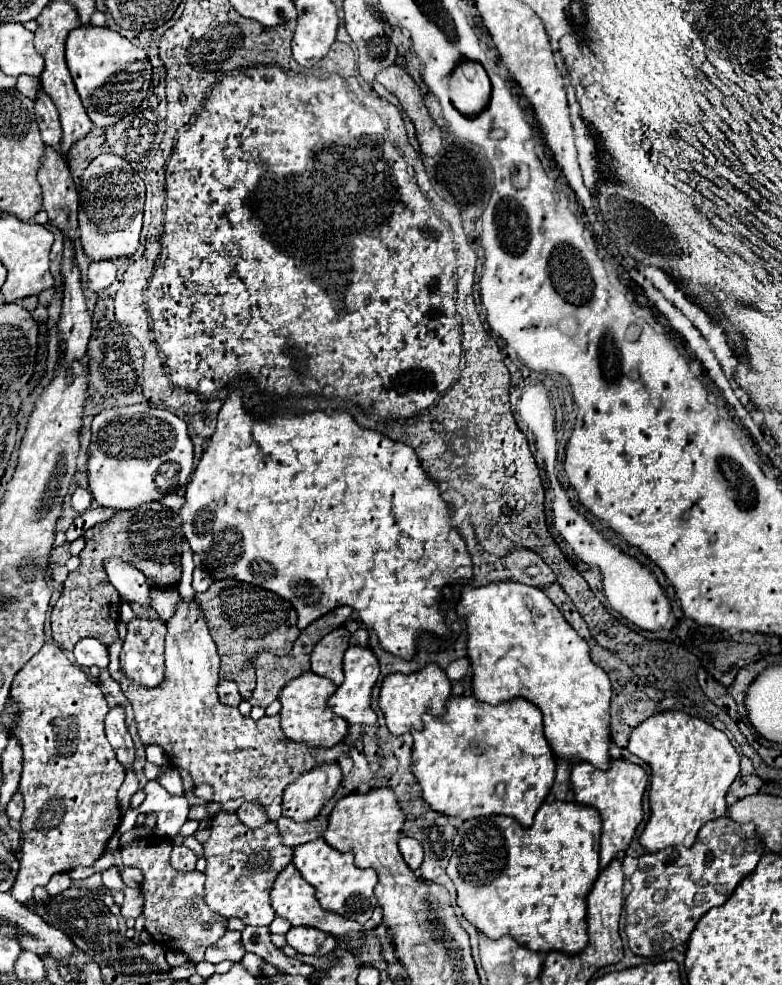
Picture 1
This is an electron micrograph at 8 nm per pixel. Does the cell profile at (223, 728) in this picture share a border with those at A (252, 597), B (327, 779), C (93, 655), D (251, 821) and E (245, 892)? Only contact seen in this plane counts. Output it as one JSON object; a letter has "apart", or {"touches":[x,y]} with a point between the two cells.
{"A":{"touches":[211,636]},"B":{"touches":[297,778]},"C":{"touches":[108,656]},"D":{"touches":[259,803]},"E":{"touches":[227,811]}}

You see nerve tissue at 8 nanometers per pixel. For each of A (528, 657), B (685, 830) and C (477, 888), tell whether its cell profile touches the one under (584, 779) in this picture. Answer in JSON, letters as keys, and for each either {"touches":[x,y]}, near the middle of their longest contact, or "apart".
{"A":{"touches":[594,765]},"B":{"touches":[647,787]},"C":{"touches":[601,828]}}

